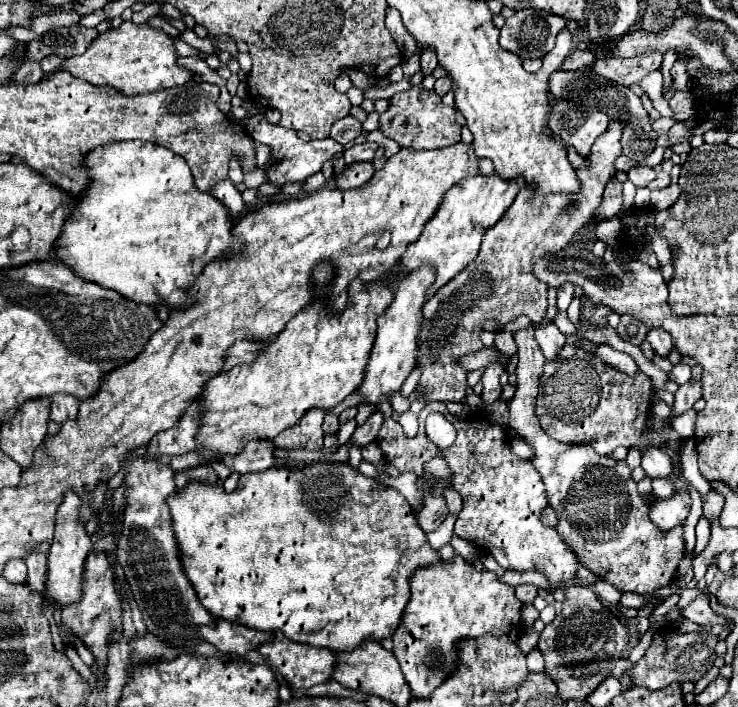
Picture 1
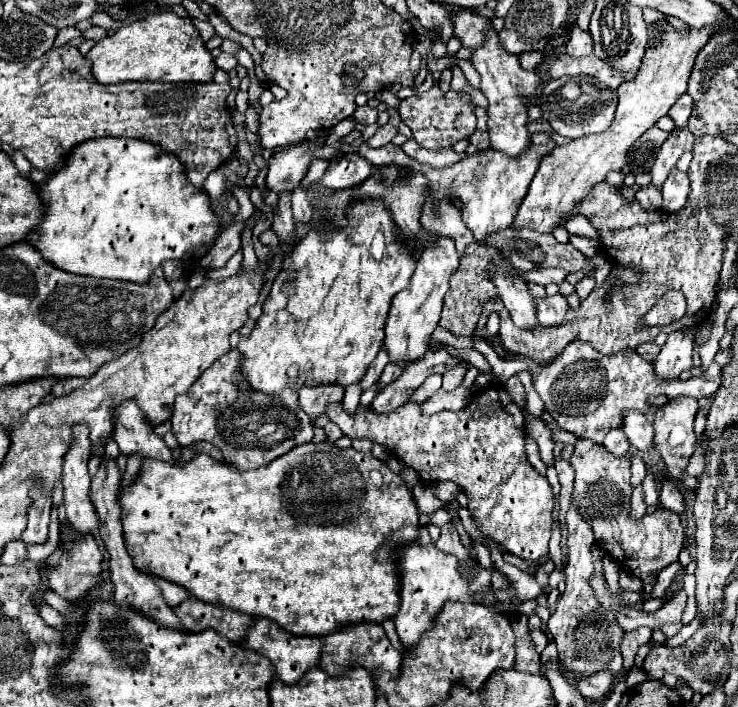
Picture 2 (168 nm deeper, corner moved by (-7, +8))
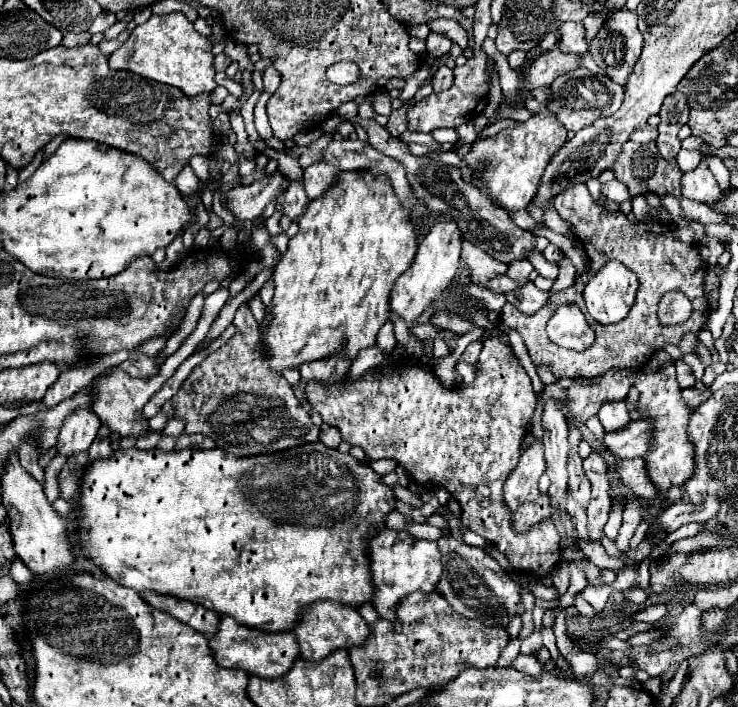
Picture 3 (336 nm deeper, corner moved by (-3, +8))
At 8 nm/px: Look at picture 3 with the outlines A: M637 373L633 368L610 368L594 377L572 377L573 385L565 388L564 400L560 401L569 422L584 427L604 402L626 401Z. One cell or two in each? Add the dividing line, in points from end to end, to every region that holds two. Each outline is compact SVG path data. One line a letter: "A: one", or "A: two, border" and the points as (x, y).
A: one

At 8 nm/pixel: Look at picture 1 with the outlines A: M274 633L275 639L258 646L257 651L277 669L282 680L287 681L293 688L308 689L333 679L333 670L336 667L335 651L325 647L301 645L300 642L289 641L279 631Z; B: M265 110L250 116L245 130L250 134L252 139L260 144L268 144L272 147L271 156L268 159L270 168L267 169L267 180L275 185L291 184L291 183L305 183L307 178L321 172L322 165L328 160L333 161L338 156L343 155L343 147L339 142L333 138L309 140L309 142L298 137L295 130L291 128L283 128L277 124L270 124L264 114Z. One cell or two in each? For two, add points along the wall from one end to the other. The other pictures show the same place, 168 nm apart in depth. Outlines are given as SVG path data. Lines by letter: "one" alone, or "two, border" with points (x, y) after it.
A: one
B: one

